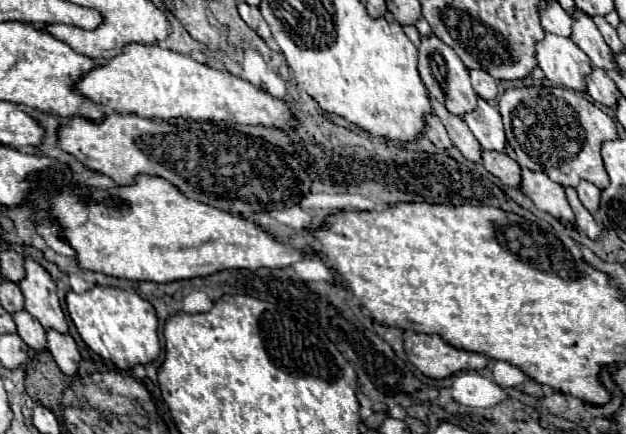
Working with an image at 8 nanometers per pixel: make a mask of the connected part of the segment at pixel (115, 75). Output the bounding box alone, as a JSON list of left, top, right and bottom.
[77,43,299,131]

